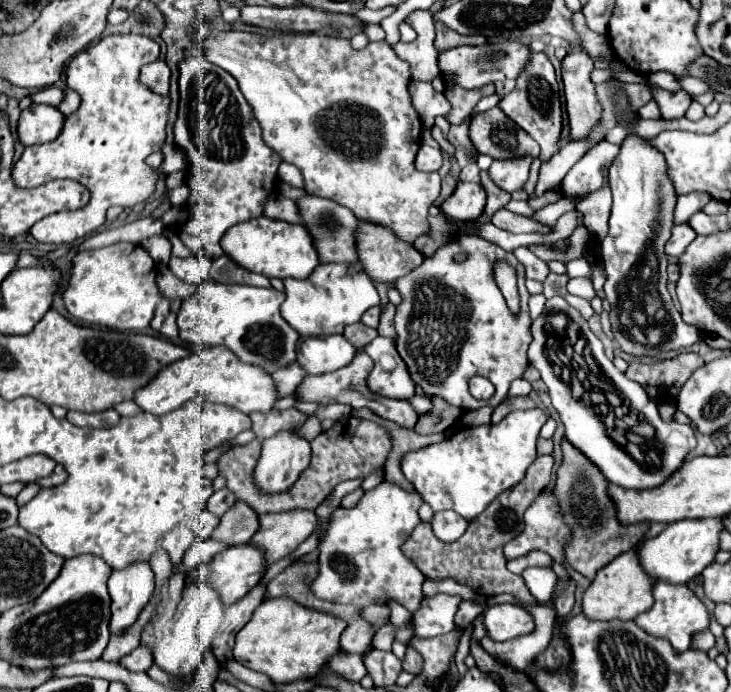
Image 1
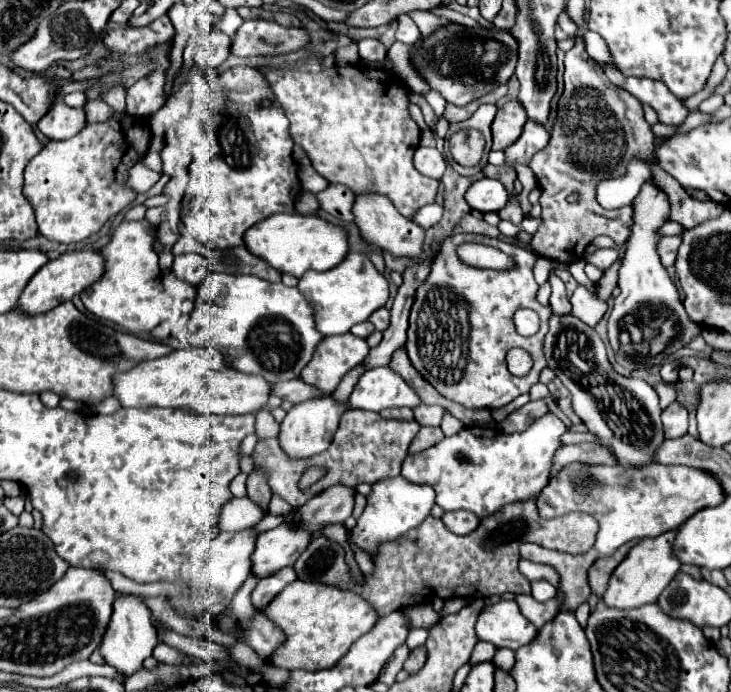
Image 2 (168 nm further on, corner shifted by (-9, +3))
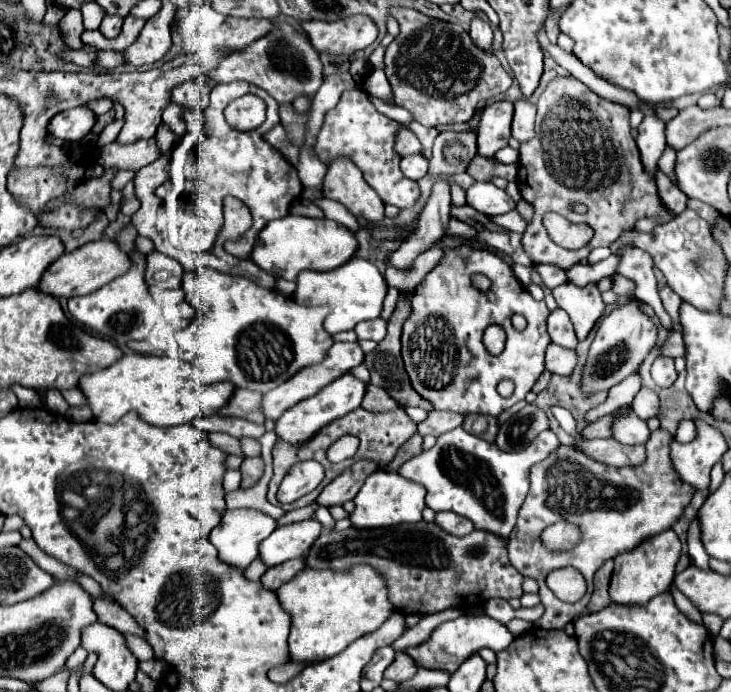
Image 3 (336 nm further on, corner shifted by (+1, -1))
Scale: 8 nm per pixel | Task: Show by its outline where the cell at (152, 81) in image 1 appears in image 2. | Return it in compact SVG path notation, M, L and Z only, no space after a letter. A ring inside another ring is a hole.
M152 71L126 91L126 109L132 117L150 117L166 103L164 71Z

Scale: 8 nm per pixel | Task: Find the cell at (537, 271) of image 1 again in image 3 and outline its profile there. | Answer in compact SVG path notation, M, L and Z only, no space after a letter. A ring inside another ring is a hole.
M562 309L550 311L550 315L548 315L548 333L550 333L550 339L558 345L566 345L566 347L572 349L578 343L576 335L574 335L572 321L566 315L566 311L562 311Z

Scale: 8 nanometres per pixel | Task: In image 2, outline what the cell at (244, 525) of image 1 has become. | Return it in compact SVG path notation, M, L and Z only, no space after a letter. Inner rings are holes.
M254 469L250 475L248 475L248 497L256 503L260 503L264 509L268 509L268 503L270 503L270 497L272 497L272 491L268 489L268 483L266 483L266 473L262 473L260 469Z

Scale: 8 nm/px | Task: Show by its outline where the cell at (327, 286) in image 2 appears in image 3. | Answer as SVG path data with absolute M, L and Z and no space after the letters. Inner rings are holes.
M352 257L348 263L344 263L338 269L326 271L326 273L316 273L316 271L302 271L296 281L296 291L294 291L294 301L298 305L306 307L330 307L330 313L324 321L324 329L330 335L336 335L340 331L354 329L356 323L374 319L382 311L382 301L386 295L386 283L380 275L380 271L366 259Z

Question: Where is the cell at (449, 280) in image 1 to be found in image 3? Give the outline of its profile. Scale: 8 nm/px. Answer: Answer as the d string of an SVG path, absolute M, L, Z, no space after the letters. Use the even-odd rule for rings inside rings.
M458 245L458 247L448 247L444 249L444 255L440 263L422 279L422 283L414 289L412 295L412 313L404 323L402 329L402 359L406 365L406 373L410 375L412 387L428 399L434 409L446 409L454 413L484 413L484 415L500 415L514 403L522 401L526 393L534 387L538 381L540 373L544 371L544 351L546 345L550 343L550 337L546 333L546 317L548 317L548 307L544 301L536 301L528 289L522 287L522 283L514 277L512 267L496 253L488 249L476 249L470 245ZM482 273L490 279L490 289L480 291L472 285L472 275ZM514 313L524 315L528 321L528 327L524 331L516 331L510 323L510 317ZM498 325L506 331L506 347L504 351L494 357L488 353L484 347L482 335L486 327ZM502 379L512 379L516 381L516 391L512 397L504 399L498 395L496 385Z

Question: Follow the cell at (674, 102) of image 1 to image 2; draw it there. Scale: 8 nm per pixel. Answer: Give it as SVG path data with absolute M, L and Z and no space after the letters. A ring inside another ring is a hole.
M628 77L620 87L634 95L640 103L650 105L658 113L658 121L664 125L680 125L690 113L684 103L672 93L668 93L668 89L660 81Z

